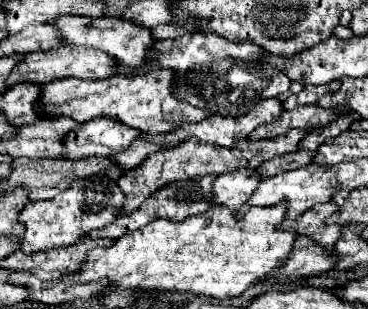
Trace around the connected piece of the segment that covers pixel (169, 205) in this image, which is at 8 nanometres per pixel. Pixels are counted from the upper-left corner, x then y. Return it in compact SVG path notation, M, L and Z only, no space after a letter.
M203 175L203 177L197 177L197 179L185 179L185 181L175 181L173 185L165 185L163 189L157 189L139 209L135 209L133 213L127 213L127 215L121 215L117 217L113 223L89 233L89 237L111 237L111 239L119 239L127 233L133 233L137 231L139 227L147 225L149 221L153 219L171 219L171 221L183 221L185 217L189 215L197 215L197 213L205 213L207 209L211 209L213 205L213 183L215 183L217 175Z

